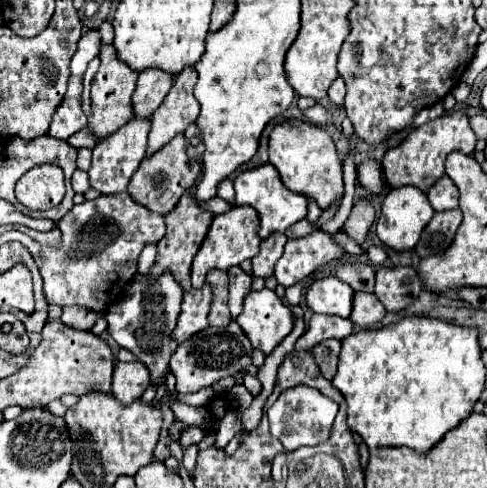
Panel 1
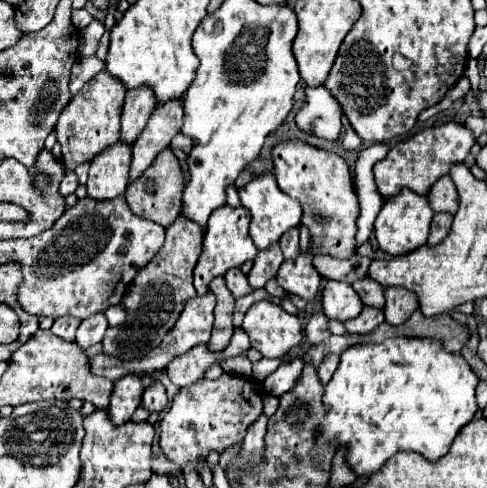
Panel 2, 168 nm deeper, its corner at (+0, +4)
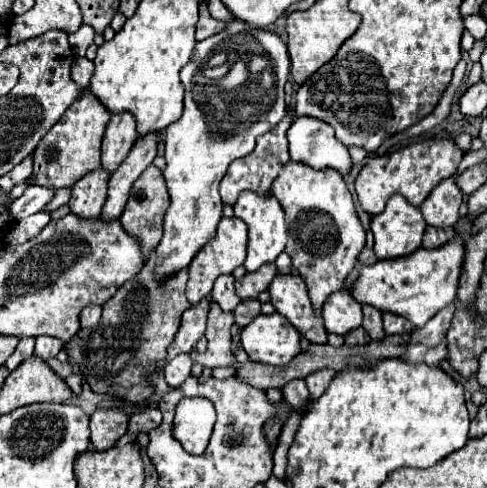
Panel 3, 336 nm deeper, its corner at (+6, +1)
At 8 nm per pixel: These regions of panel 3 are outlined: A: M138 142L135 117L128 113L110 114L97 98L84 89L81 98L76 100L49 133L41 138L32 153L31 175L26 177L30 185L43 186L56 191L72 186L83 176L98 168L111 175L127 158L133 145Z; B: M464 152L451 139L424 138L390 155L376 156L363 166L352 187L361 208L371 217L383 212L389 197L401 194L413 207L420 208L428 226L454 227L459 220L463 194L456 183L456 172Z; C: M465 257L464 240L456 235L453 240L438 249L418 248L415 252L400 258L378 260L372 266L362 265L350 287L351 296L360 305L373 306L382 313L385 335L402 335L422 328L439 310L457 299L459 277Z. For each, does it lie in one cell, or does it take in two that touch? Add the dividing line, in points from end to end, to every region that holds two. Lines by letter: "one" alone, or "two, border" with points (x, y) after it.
A: two, border (112, 115), (106, 123), (101, 138), (100, 167)
B: two, border (455, 176), (447, 177), (441, 181), (428, 194), (420, 207)
C: two, border (382, 313), (389, 311), (401, 315), (413, 328)

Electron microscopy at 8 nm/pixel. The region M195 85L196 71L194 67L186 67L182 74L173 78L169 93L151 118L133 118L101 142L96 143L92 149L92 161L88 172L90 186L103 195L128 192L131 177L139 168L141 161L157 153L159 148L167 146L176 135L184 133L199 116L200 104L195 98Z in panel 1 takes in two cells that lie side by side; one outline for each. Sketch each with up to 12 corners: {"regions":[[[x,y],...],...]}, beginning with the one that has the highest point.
{"regions":[[[196,71],[173,78],[150,118],[146,158],[185,132],[200,112]],[[150,118],[96,143],[89,182],[103,195],[128,192],[146,158]]]}

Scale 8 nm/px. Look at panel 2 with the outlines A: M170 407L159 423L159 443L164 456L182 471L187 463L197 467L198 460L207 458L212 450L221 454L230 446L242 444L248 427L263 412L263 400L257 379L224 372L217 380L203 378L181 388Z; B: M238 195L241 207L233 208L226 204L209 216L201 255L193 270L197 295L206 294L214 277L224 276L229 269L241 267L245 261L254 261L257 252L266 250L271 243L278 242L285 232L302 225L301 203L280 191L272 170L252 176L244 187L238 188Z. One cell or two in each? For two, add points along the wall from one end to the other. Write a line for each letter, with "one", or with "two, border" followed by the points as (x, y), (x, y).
A: one
B: two, border (242, 206), (250, 216), (248, 235), (259, 250)

